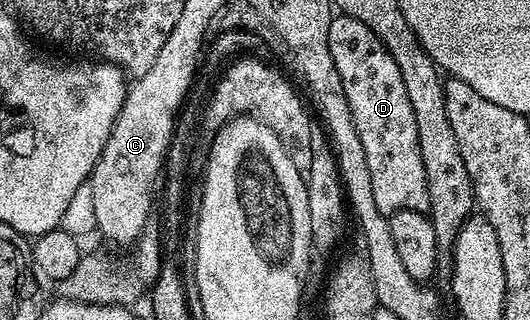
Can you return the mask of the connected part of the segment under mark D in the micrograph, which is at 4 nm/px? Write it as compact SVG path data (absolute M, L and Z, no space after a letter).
M343 16L333 17L330 24L330 56L334 56L334 68L338 68L354 118L356 141L370 170L374 204L389 216L403 210L427 211L426 168L418 148L418 124L414 124L414 108L410 108L410 96L406 96L406 84L402 84L394 56L366 24Z

